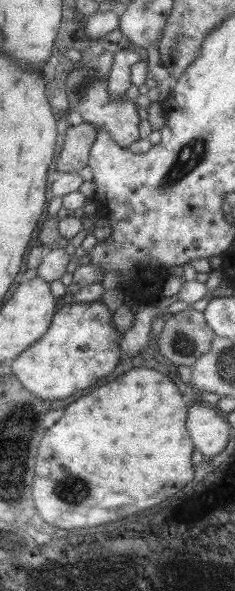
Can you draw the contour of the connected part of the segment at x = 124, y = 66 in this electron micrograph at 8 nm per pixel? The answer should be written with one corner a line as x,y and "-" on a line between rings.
120,46
120,50
113,54
112,66
106,77
108,94
112,99
118,99
125,95
125,90
131,87
130,67
137,61
144,58
144,53
140,50
125,49

